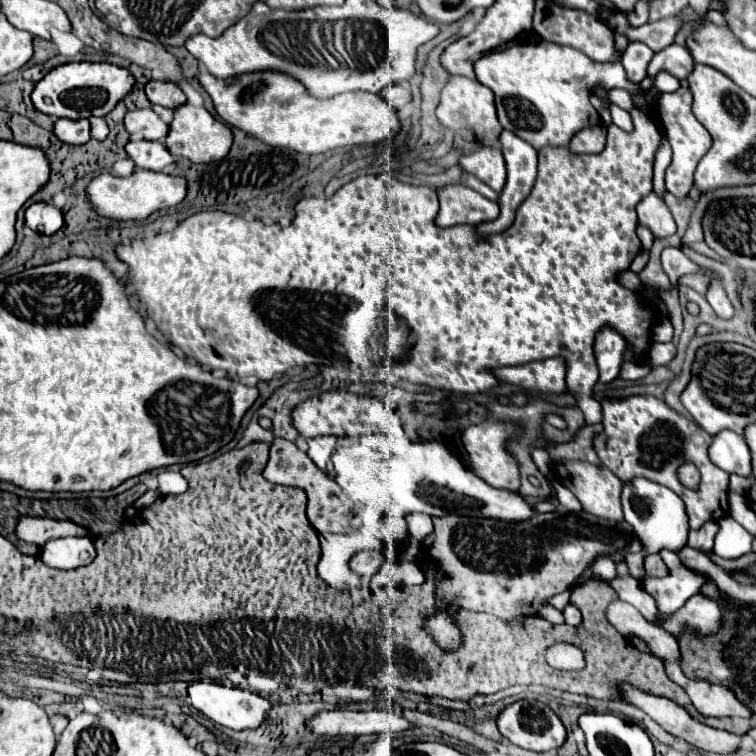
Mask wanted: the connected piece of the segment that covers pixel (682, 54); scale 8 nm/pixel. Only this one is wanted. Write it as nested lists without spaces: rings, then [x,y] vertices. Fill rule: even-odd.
[[[672,44],[672,46],[668,46],[668,48],[654,54],[654,58],[648,64],[646,76],[650,80],[654,80],[658,72],[666,70],[672,76],[676,76],[678,80],[684,80],[692,72],[692,66],[694,66],[694,60],[692,60],[688,48],[680,46],[680,44]]]

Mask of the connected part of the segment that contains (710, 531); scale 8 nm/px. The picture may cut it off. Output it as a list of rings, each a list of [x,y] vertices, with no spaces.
[[[712,520],[708,524],[704,524],[700,530],[690,530],[692,548],[696,548],[696,550],[712,550],[716,532],[718,532],[718,524],[712,522]]]

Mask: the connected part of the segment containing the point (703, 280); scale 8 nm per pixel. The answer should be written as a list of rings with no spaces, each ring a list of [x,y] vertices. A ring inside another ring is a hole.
[[[690,274],[690,276],[682,276],[682,278],[680,278],[680,284],[686,284],[686,286],[690,286],[690,288],[702,292],[702,294],[706,292],[708,282],[710,282],[708,274]]]

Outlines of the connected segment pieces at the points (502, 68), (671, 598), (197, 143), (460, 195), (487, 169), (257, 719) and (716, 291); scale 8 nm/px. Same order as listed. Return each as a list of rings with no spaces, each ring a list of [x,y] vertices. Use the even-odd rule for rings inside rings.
[[[544,40],[536,46],[516,44],[486,54],[474,62],[474,72],[476,80],[494,92],[498,120],[504,130],[510,130],[534,148],[568,146],[576,132],[600,124],[601,117],[588,102],[590,96],[586,96],[586,90],[592,90],[598,84],[604,84],[606,88],[626,88],[636,108],[648,104],[648,91],[642,91],[640,84],[628,82],[620,62],[596,64],[580,50]]]
[[[662,550],[660,556],[666,562],[666,566],[670,568],[670,574],[666,578],[647,578],[645,576],[642,581],[644,590],[656,600],[656,608],[658,608],[658,616],[654,620],[656,626],[660,626],[668,616],[672,616],[676,610],[680,610],[688,602],[688,598],[692,598],[694,594],[700,592],[702,584],[706,582],[702,576],[688,570],[680,562],[678,554],[674,554],[670,550]]]
[[[182,104],[174,110],[174,118],[170,122],[170,130],[168,130],[164,144],[168,152],[172,152],[174,158],[184,156],[190,162],[212,162],[228,154],[232,146],[232,130],[226,124],[218,122],[206,108]]]
[[[448,184],[436,190],[440,194],[440,212],[436,224],[442,228],[456,224],[482,224],[496,220],[500,208],[464,184]]]
[[[478,146],[472,154],[460,158],[460,164],[466,172],[478,176],[492,190],[502,192],[506,184],[506,166],[500,148],[494,146]]]
[[[192,682],[188,686],[188,696],[192,700],[192,706],[202,712],[206,718],[214,720],[220,726],[226,726],[230,730],[254,730],[260,728],[266,722],[266,716],[272,708],[270,700],[262,698],[256,692],[242,690],[242,688],[228,688],[216,682]]]
[[[710,273],[711,276],[711,282],[709,285],[709,288],[706,293],[706,299],[716,310],[716,314],[720,316],[720,318],[724,318],[724,320],[730,320],[732,316],[734,316],[734,306],[730,304],[730,300],[728,300],[728,297],[722,287],[721,284],[716,284],[716,282],[721,282],[718,275],[715,273]]]

